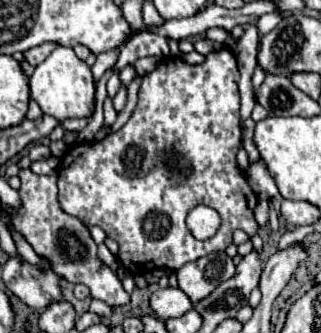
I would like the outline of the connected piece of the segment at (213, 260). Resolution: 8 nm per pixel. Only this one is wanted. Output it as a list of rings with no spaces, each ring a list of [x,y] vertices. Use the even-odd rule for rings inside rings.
[[[212,252],[188,262],[176,276],[178,286],[192,298],[192,302],[200,302],[200,298],[206,298],[216,286],[234,276],[234,260],[226,252]]]

